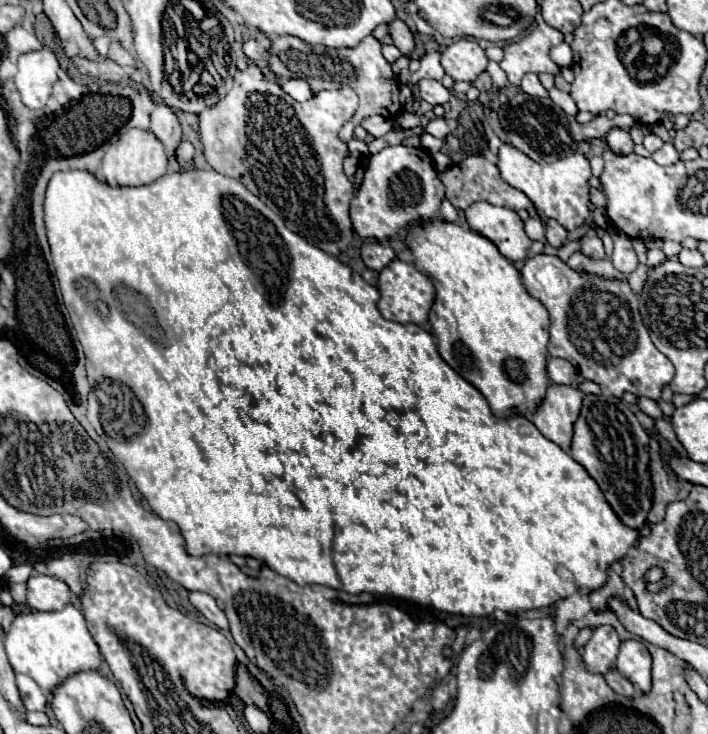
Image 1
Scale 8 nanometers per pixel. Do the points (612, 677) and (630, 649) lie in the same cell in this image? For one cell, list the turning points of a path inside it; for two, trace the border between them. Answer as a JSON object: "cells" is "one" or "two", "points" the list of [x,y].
{"cells":"two","points":[[614,669],[617,669],[618,673],[623,674],[631,684],[634,684],[639,694]]}

